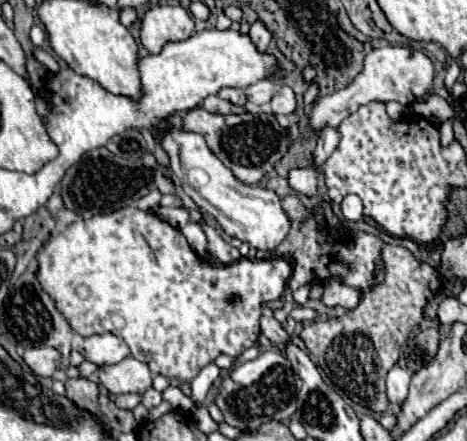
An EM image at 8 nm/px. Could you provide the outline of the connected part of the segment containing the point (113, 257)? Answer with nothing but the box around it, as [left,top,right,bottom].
[36,207,292,382]

